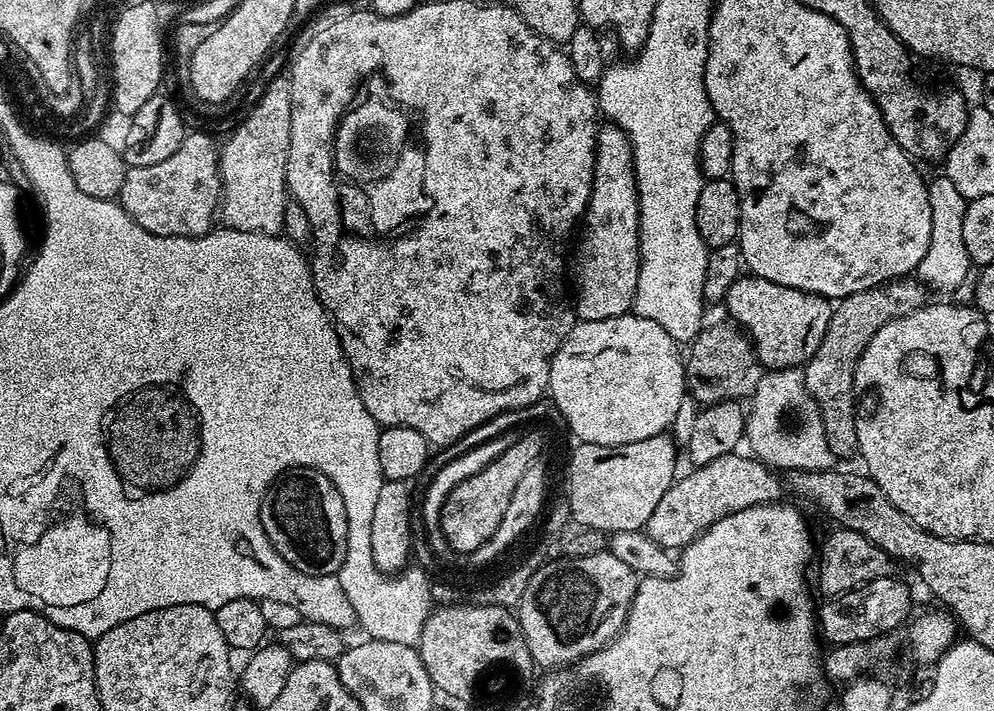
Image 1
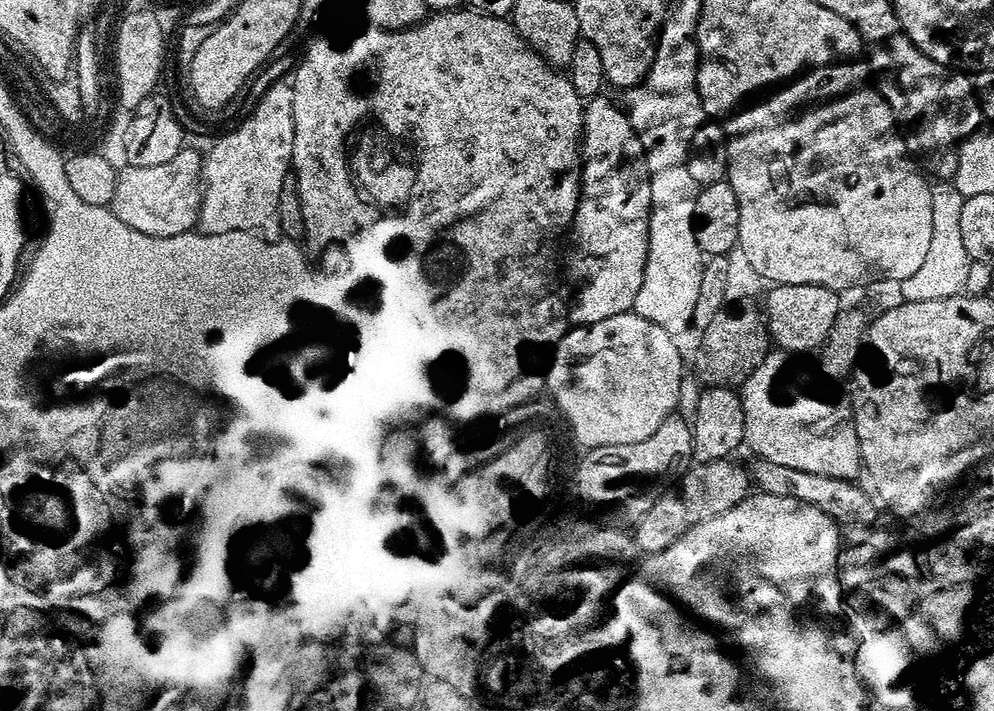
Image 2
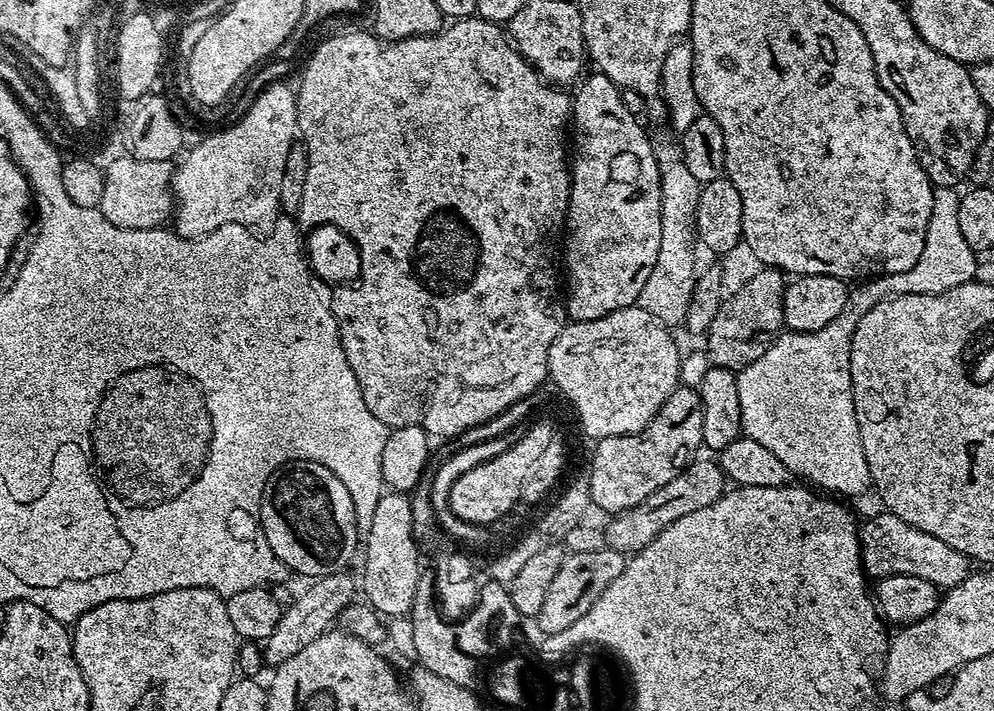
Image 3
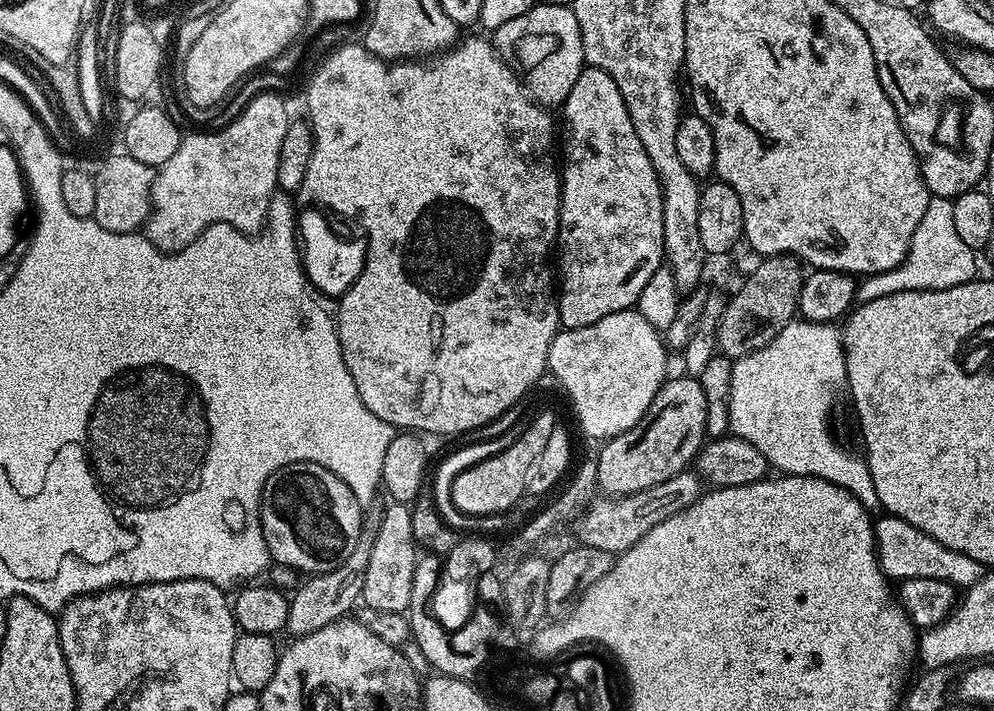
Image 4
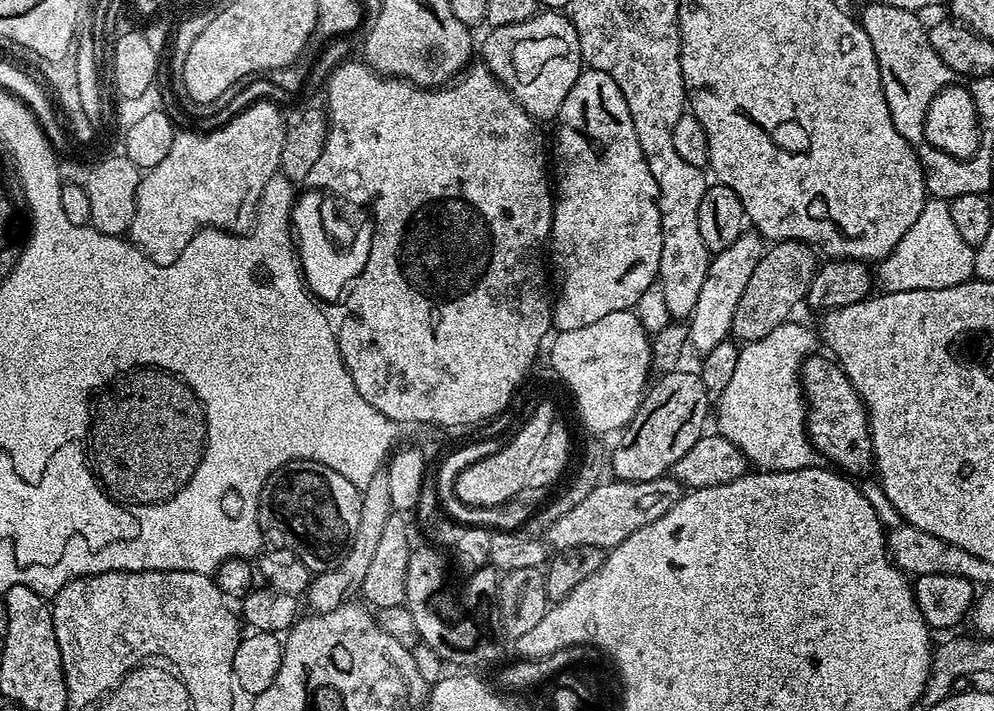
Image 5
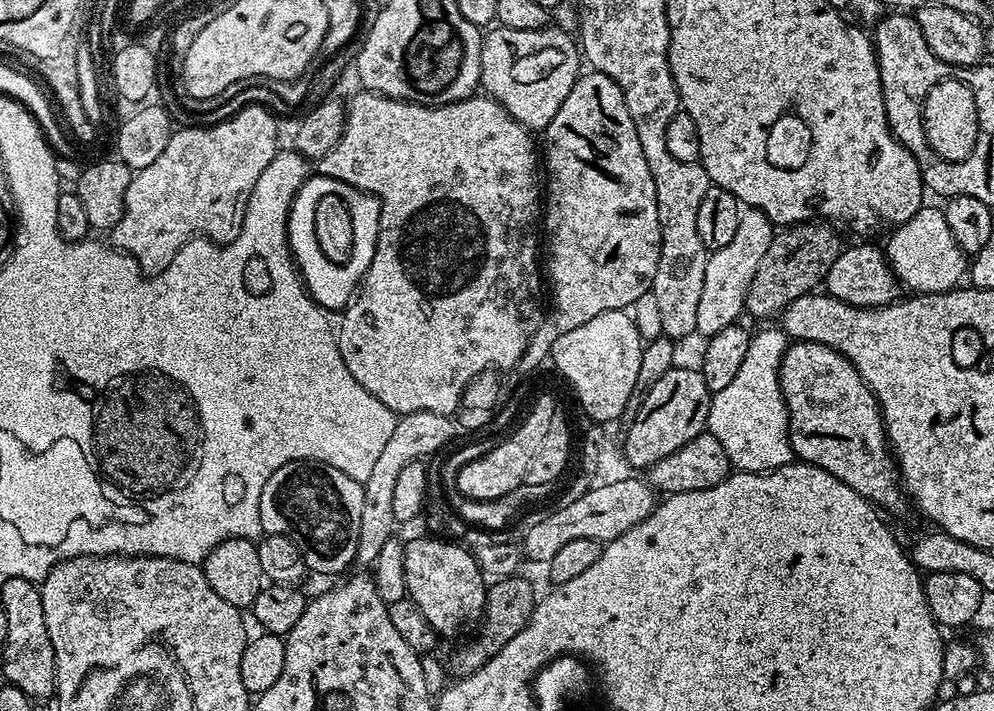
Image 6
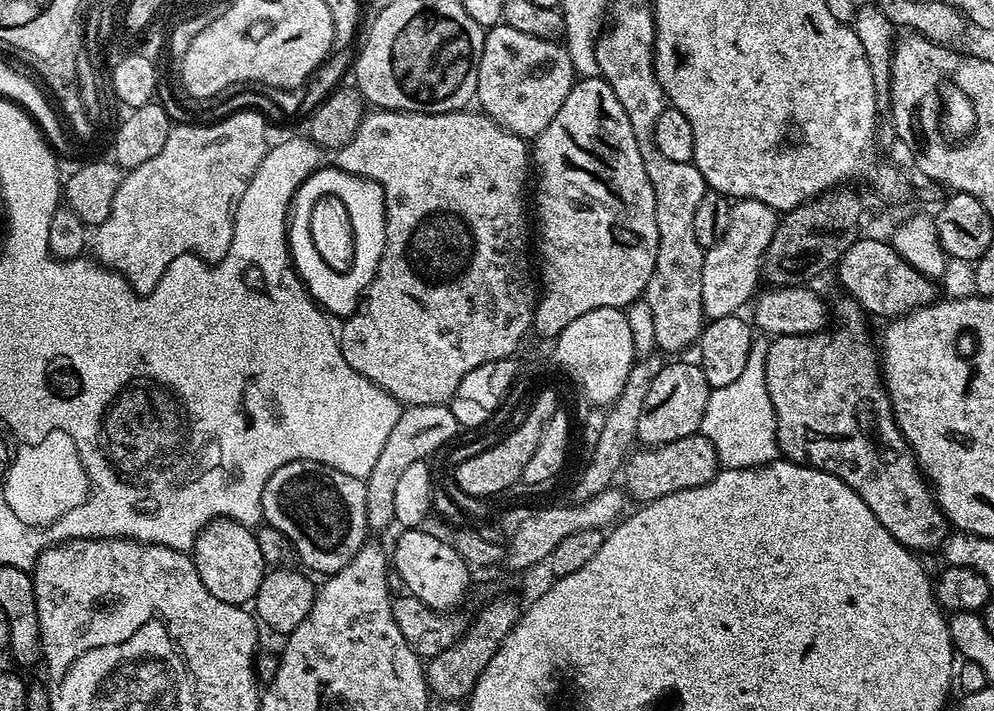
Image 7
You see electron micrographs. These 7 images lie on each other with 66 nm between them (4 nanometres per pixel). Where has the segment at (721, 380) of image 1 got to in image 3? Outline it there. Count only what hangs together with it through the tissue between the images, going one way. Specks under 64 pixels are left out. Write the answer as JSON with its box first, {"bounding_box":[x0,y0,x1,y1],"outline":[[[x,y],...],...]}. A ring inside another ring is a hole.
{"bounding_box":[706,268,786,370],"outline":[[[765,268],[747,282],[738,293],[724,298],[714,322],[710,322],[706,339],[709,361],[717,368],[739,370],[750,366],[754,358],[762,358],[784,328],[782,302],[786,287],[785,273],[779,268]]]}

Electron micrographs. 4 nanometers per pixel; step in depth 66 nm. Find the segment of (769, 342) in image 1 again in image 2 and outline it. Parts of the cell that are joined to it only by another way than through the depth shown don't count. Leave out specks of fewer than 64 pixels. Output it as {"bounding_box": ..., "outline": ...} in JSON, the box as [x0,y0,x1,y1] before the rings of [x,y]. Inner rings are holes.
{"bounding_box":[762,284,842,353],"outline":[[[778,284],[769,287],[768,297],[762,303],[764,319],[768,326],[771,343],[785,353],[802,352],[815,346],[823,345],[830,334],[830,326],[834,326],[834,318],[842,311],[841,293],[830,290],[821,284]]]}

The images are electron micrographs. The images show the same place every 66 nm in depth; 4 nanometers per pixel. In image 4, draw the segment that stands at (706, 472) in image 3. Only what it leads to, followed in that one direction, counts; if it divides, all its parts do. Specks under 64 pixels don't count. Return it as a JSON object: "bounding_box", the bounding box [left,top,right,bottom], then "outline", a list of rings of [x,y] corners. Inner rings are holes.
{"bounding_box":[574,470,702,554],"outline":[[[685,470],[658,486],[650,486],[650,490],[642,490],[629,496],[596,498],[575,521],[574,535],[581,545],[594,546],[594,550],[606,550],[613,554],[630,550],[630,546],[650,534],[650,530],[658,526],[658,522],[666,522],[666,518],[686,510],[686,506],[694,503],[702,495],[700,484],[702,485],[701,477],[695,471]]]}

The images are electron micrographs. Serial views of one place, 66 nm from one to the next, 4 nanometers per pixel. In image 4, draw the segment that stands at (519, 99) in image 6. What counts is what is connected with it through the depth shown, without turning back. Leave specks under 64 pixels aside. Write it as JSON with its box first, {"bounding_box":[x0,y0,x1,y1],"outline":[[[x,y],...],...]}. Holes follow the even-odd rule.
{"bounding_box":[494,2,586,106],"outline":[[[551,2],[533,3],[532,8],[526,10],[526,14],[506,22],[506,26],[498,26],[494,29],[494,43],[497,52],[522,77],[522,83],[528,95],[541,106],[563,105],[570,90],[574,90],[574,82],[578,82],[580,73],[586,67],[582,34],[578,30],[578,18],[576,12],[567,3],[562,6],[554,6]]]}

